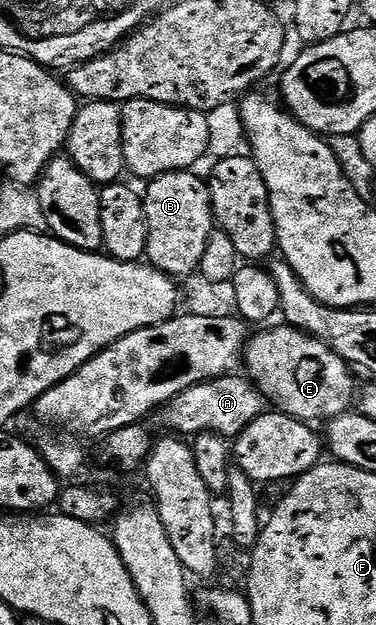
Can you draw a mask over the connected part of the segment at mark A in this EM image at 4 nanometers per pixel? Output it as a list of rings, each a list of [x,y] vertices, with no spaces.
[[[240,373],[219,375],[217,379],[210,379],[207,383],[199,383],[186,389],[163,408],[164,419],[173,427],[175,434],[180,437],[195,437],[206,431],[213,431],[216,435],[235,437],[244,430],[250,421],[265,414],[266,400],[255,383]]]

